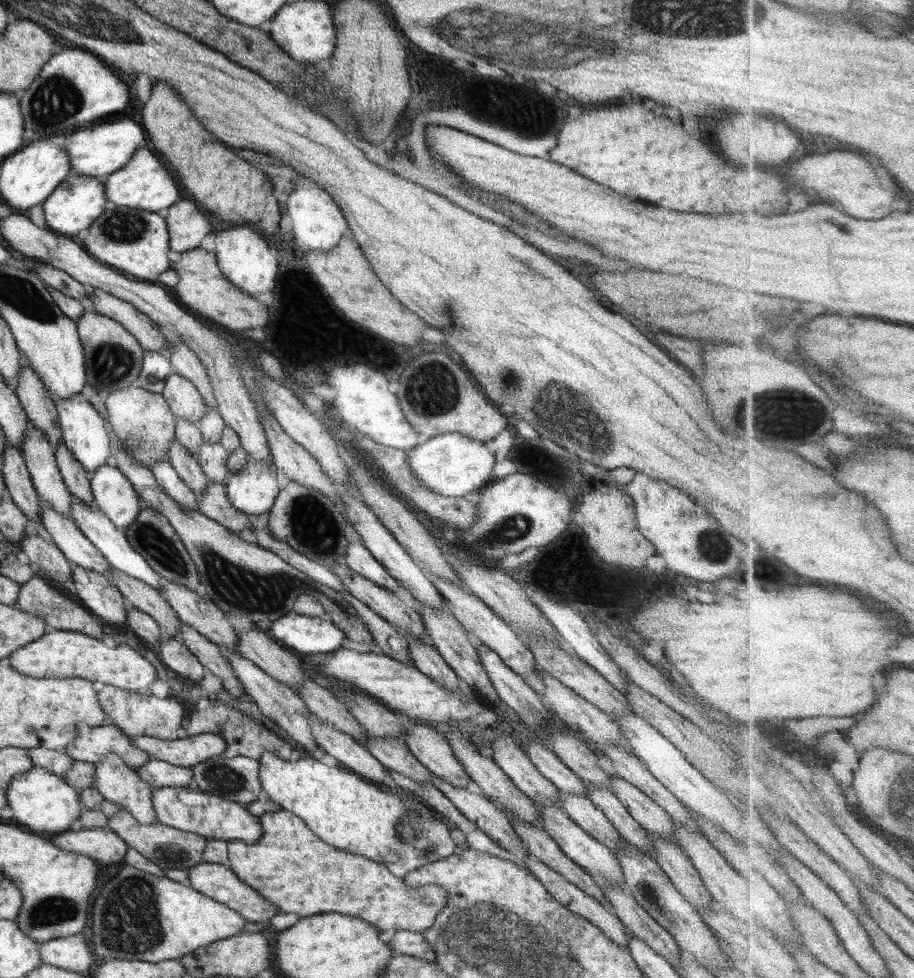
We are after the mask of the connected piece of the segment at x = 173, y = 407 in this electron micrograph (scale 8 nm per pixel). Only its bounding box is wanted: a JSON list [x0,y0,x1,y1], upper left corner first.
[161,372,208,423]

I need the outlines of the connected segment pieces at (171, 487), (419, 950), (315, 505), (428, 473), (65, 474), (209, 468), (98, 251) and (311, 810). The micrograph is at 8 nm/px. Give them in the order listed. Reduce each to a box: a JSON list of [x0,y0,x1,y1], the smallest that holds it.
[[151,457,198,511],[388,931,437,962],[268,481,361,568],[408,432,496,498],[54,442,93,505],[198,442,231,484],[81,201,172,283],[257,752,456,877]]

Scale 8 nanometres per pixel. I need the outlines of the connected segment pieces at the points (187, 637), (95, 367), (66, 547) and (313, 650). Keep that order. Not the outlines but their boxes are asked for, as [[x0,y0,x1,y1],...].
[[180,623,244,697],[76,311,146,394],[40,501,112,583],[266,612,346,655]]

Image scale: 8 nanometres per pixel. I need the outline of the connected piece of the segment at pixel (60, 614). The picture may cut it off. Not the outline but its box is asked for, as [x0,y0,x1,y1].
[17,575,105,641]

